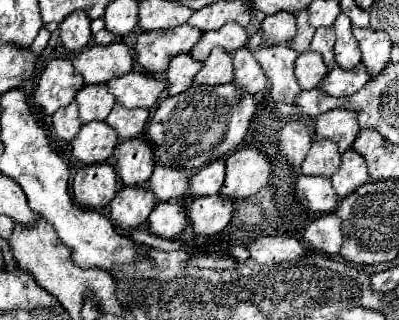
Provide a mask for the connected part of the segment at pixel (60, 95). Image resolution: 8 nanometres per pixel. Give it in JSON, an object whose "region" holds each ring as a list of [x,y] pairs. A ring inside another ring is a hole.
{"region":[[[58,58],[42,72],[34,100],[46,114],[54,114],[58,108],[68,106],[82,86],[84,80],[82,76],[76,76],[72,62]]]}

